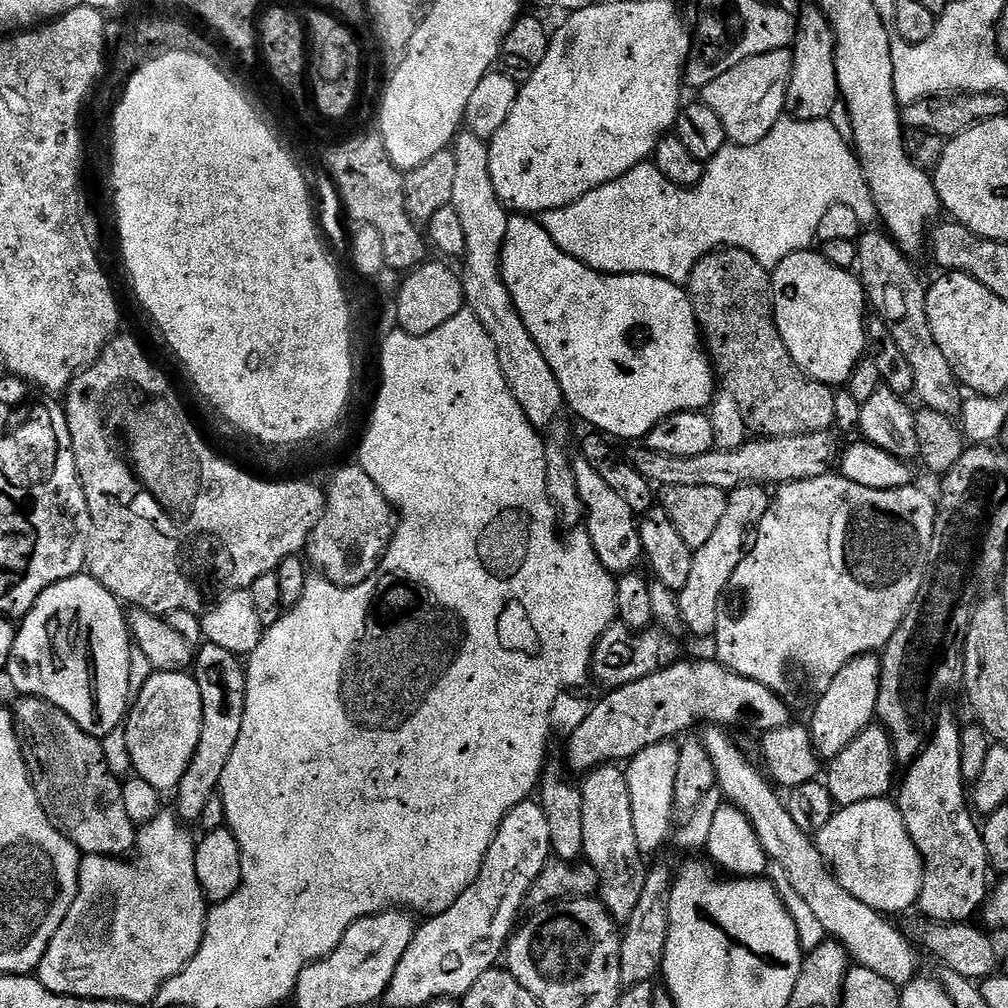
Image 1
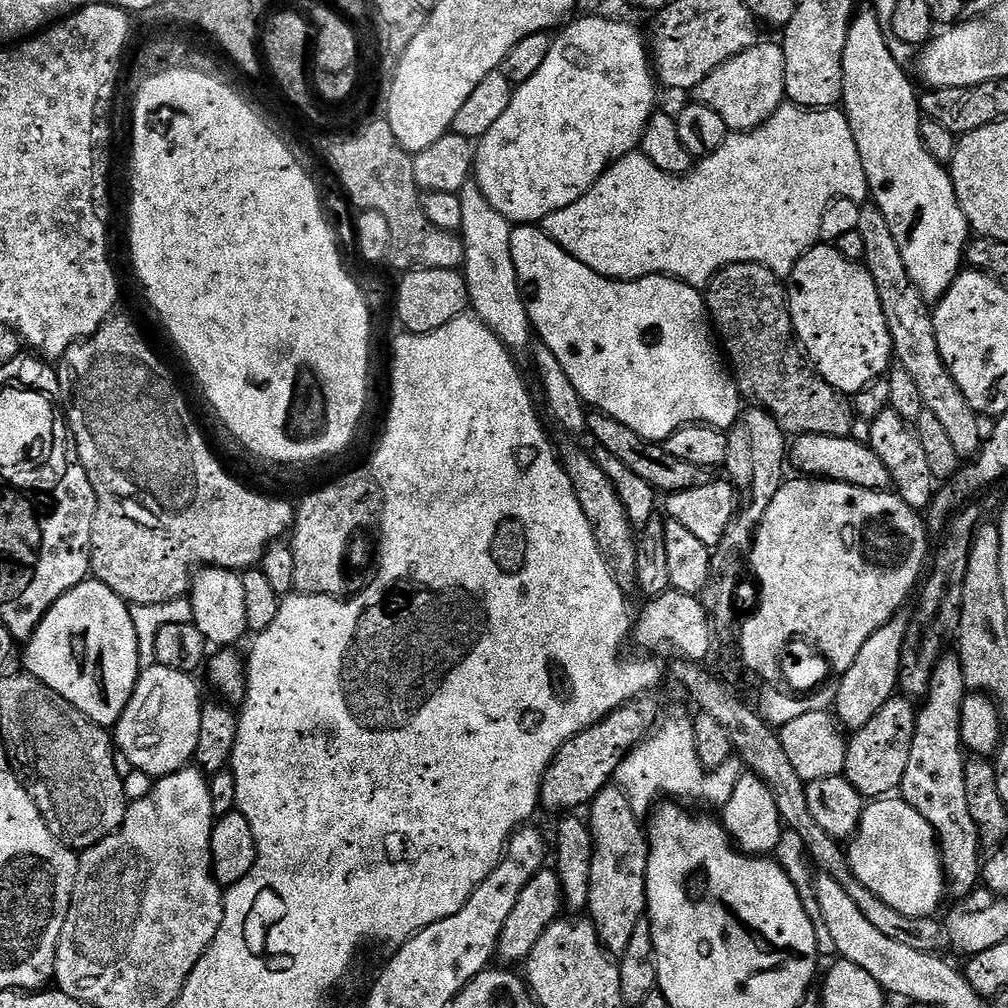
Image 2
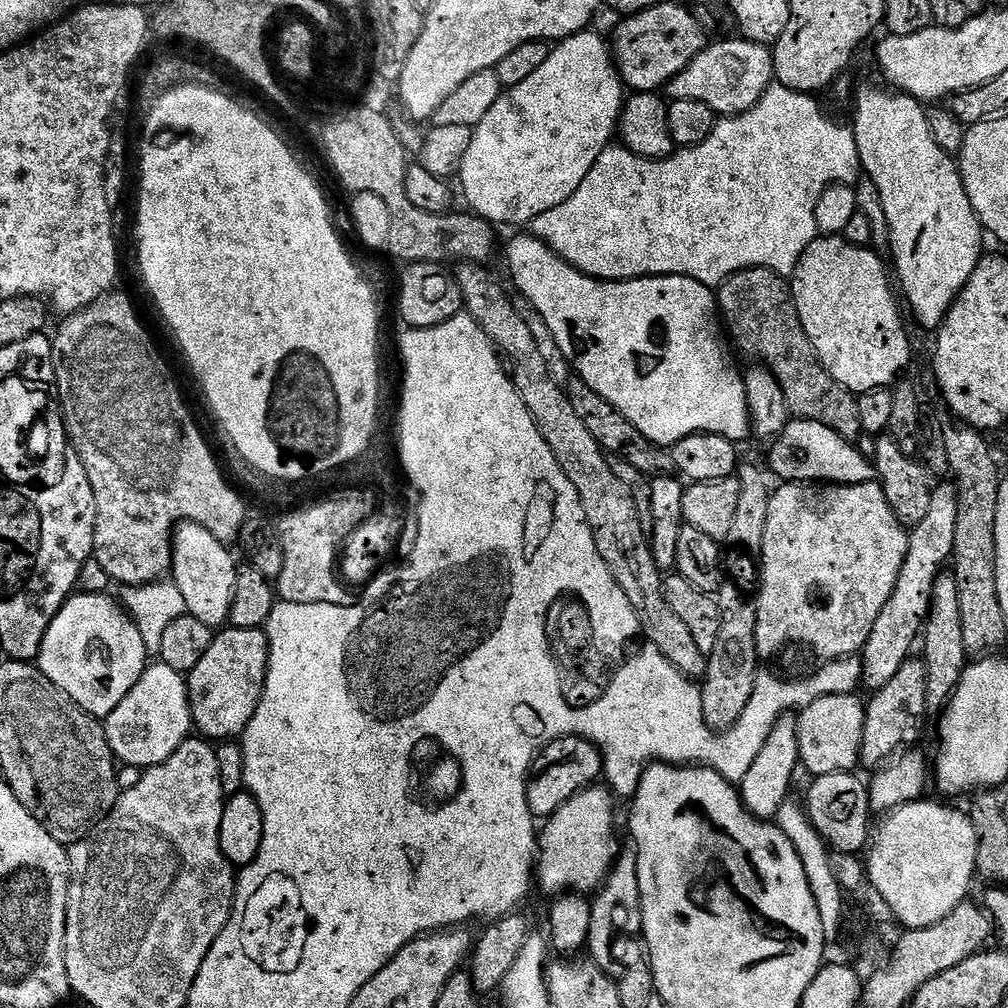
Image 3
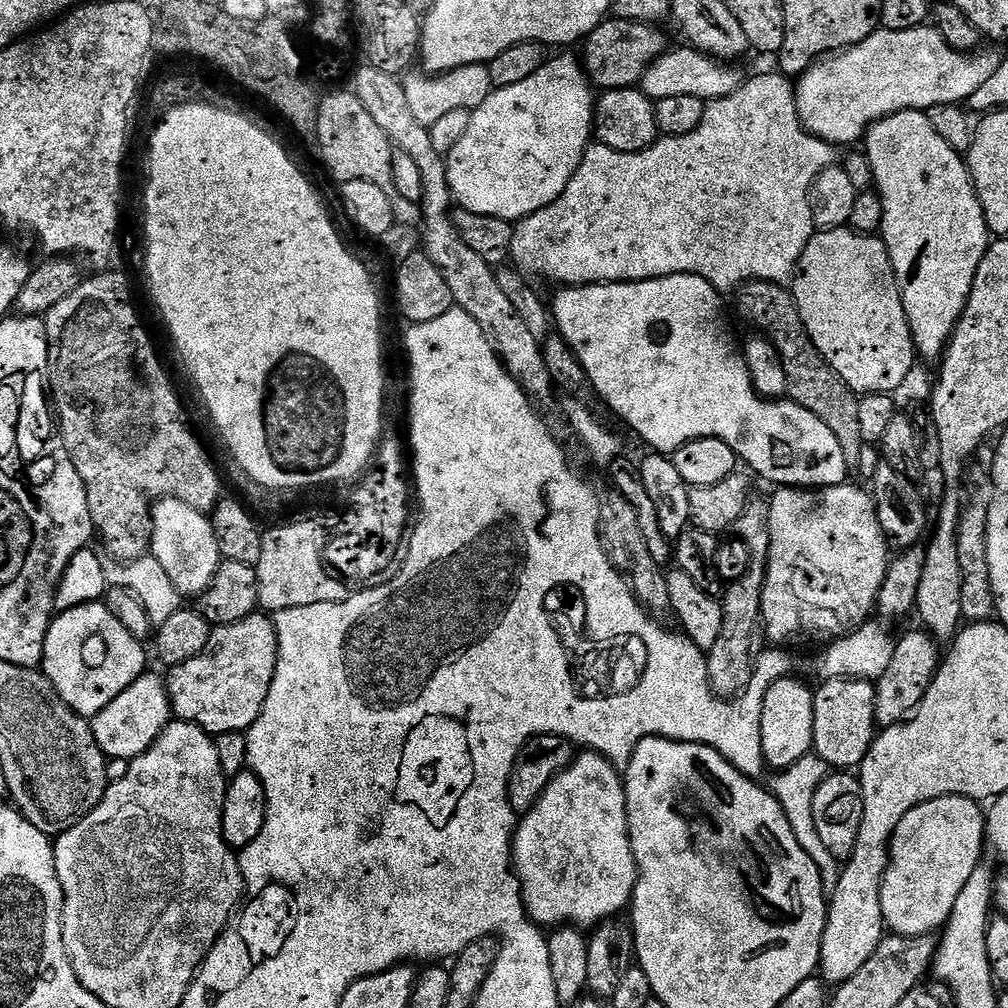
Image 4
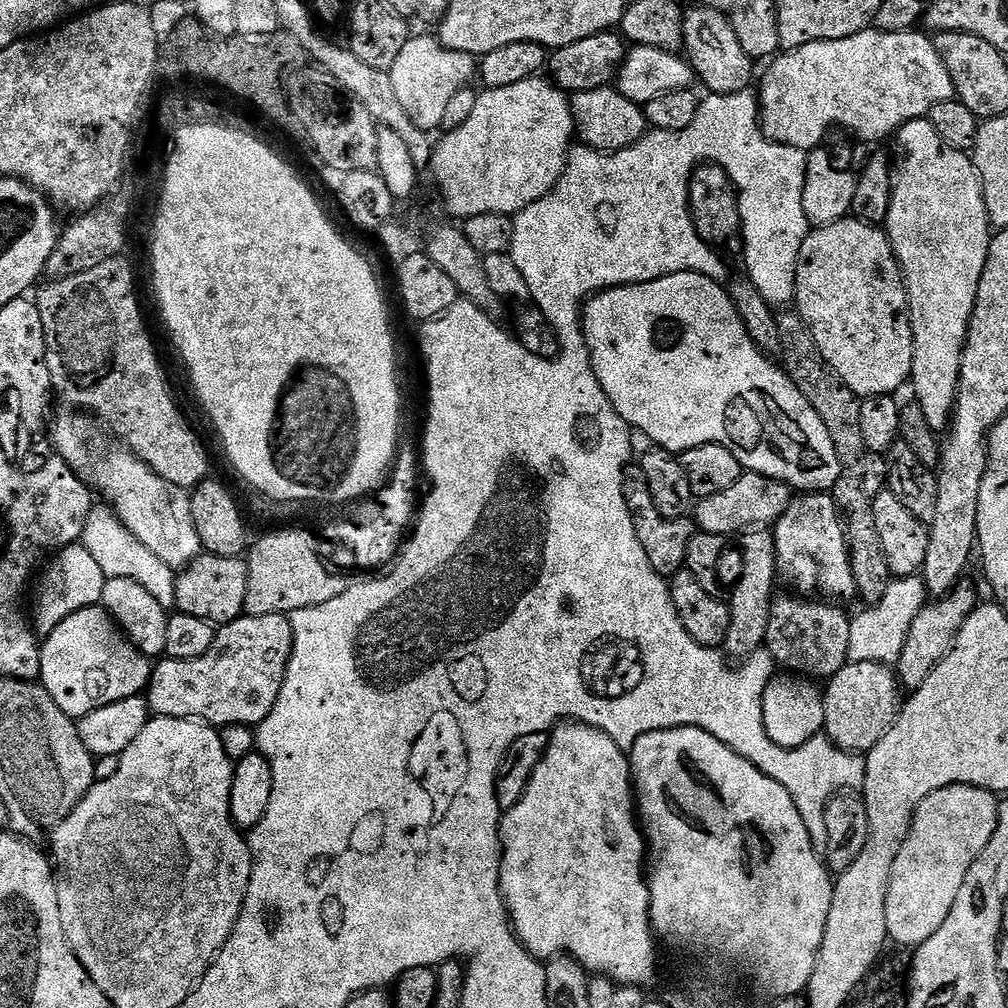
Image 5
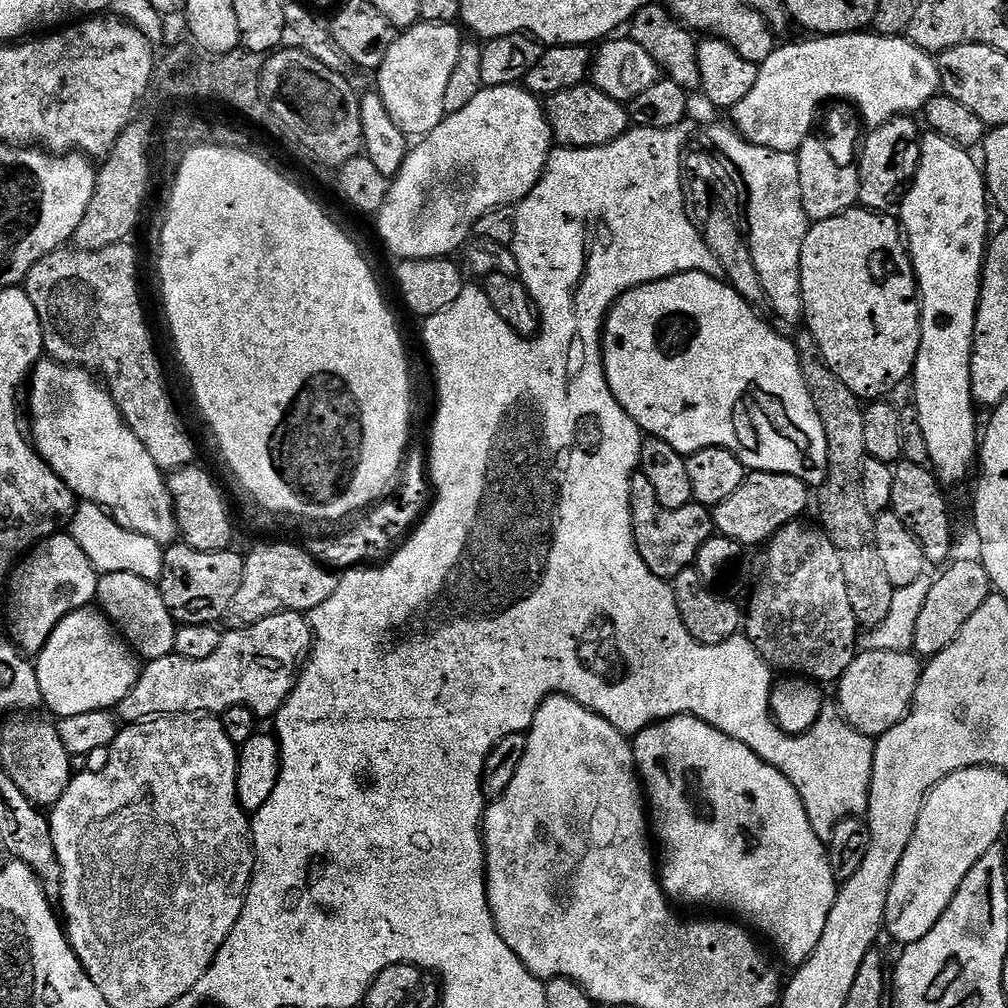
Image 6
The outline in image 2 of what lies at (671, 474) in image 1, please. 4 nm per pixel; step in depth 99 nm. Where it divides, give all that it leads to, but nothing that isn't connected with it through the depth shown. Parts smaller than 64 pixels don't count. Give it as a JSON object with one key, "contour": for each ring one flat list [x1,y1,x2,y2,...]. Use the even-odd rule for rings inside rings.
{"contour":[[592,410,587,415,587,435,596,439,595,447,610,450,610,454,615,454,629,470,634,470,638,478,650,482,650,486,655,488,657,493,671,494,678,490,690,490,694,486,706,486,713,480,713,473,709,469,690,466,690,462,682,462,679,458,674,458,674,454,667,452,663,443,642,438,642,434,634,434,630,426,622,426,604,412]]}

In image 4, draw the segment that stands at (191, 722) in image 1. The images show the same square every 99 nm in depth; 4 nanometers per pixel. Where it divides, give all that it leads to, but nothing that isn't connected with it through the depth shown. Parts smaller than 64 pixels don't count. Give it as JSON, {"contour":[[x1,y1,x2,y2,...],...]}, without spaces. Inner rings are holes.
{"contour":[[145,674,139,676,129,688,122,690,122,694,118,694,118,698,110,702,110,706,103,708,97,716,91,717,90,723,94,738,105,756,131,762,146,750,150,750,150,746,154,746,154,742,173,716,165,677]]}

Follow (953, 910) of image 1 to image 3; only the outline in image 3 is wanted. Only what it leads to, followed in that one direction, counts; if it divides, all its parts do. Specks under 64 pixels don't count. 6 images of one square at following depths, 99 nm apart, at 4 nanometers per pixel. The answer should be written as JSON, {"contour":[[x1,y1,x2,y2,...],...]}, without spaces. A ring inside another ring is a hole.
{"contour":[[941,574,937,577,933,586,932,601,929,604,929,612,925,620,924,633,922,636,922,644,924,640,924,653,922,659,926,666,926,698,929,711,941,711,949,698,953,695,957,688,958,682,968,665,968,653,965,650,965,642,962,635,962,614,958,611,958,582,955,576,951,574]]}

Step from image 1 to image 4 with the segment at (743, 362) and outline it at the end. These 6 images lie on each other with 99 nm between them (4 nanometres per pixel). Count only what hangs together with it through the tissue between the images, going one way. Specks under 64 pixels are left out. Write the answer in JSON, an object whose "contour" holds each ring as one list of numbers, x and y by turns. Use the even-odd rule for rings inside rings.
{"contour":[[754,281,739,289,740,312,753,324,757,333,763,334,778,350,782,358,782,366,786,366,786,382,788,383,787,399,798,406,810,410,814,418,822,418,826,426,830,426,834,438,838,438,838,446,842,446,842,454,849,458,857,458,865,444,862,429,858,423,858,406,861,397,842,382,840,375,818,354,802,318,798,314,796,299,785,285,771,284,768,281]]}

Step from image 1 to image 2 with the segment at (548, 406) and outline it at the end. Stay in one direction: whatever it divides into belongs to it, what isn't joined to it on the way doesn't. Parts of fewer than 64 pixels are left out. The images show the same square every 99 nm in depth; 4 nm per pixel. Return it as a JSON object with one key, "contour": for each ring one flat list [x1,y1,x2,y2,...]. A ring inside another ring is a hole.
{"contour":[[469,182,458,193,458,232,464,241,462,275,468,287,471,311,479,316,487,328,492,329,505,348,513,353,527,349,533,343,532,323,526,314,524,299,510,254,513,225,490,202,476,183]]}

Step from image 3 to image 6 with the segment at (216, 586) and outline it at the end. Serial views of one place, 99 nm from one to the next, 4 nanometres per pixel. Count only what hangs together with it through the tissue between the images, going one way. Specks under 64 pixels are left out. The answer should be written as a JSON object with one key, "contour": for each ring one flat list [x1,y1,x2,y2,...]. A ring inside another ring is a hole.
{"contour":[[41,358,36,363,35,368,30,373,30,384,31,380,32,389,28,392,28,408,32,411,30,439,37,455,41,456,48,463,50,470,54,470,54,474,58,474,58,478,62,478,62,482,66,482,68,489,81,501,97,504,99,508,107,510,126,530,134,530,138,534,146,534,146,538,154,538,154,542,158,542,162,546,171,546,177,543,180,536,180,527,176,521,176,509,172,502,172,495,168,493,168,481,165,473,154,462,154,458,150,458,146,446,142,446,142,442,138,442,138,438,132,433,130,426,126,426,126,422,122,418,122,414,118,410,114,398,109,394,107,387,87,368,59,364,57,360,51,358]]}

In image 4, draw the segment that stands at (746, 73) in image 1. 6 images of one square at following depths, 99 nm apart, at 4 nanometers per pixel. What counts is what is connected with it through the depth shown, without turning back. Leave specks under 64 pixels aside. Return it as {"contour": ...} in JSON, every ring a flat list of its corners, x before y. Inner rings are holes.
{"contour":[[691,46,683,47,676,49,673,47,671,50,665,51,663,56,658,57,649,66,644,77,641,78,638,87,653,102,662,98,675,97,698,98,707,102,732,96,740,89,742,77,736,66,713,60,711,56,706,56]]}

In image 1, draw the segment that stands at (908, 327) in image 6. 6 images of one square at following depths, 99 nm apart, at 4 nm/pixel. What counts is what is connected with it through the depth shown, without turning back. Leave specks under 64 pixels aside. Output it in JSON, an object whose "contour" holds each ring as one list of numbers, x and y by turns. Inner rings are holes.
{"contour":[[816,250,795,252,790,258,782,258,777,268,771,269,772,307,776,309,776,325,778,334,782,334,782,342,786,342,786,350,790,350,790,358,807,376,829,386,847,385,861,360,865,359,864,347,870,344,866,312,864,285,849,269,839,268]]}

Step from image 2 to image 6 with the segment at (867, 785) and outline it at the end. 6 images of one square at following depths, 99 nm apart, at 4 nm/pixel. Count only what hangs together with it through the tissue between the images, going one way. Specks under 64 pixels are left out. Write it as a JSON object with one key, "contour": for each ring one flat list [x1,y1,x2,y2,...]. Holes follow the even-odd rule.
{"contour":[[953,559,941,572,944,573,933,579,930,594,927,595,926,603,915,625,911,651,921,658,942,654,942,650,946,650,946,646,950,646,950,642,954,642,954,638,962,634,962,626,970,622,978,606,982,606,982,602,986,602,986,598,994,592,990,574,979,559]]}

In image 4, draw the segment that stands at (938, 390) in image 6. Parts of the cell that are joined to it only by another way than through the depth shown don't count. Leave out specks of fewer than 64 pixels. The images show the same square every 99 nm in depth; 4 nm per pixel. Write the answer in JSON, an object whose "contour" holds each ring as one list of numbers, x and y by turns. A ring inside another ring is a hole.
{"contour":[[913,110,911,112,899,112,893,116,887,116,876,121,868,129,867,136,862,141,862,151,870,162,870,170,874,174,874,188,881,200,884,201,884,213,882,214,882,226,879,235,882,237,886,250,890,254,890,262,893,270,896,271,896,280,900,284,900,295,904,297,904,309,908,325,912,331,912,337,916,343,916,354,921,361,936,360,943,357,944,351,948,349,948,342,952,338,952,331,962,318,964,307,968,305,968,295,974,286,974,274,978,274,978,266,986,254,990,243,988,223,984,217,984,211,980,205,980,199,976,193,976,187,972,184,972,175,968,172,965,157,956,152,940,135,934,131,927,111]]}

